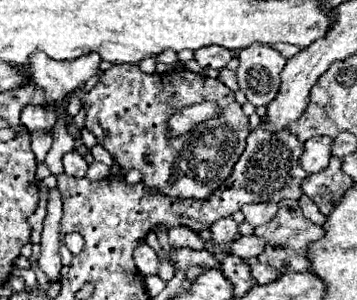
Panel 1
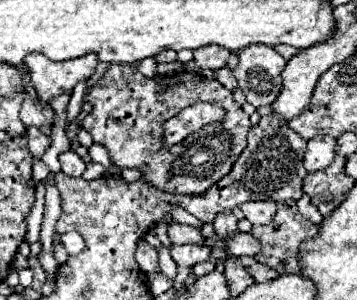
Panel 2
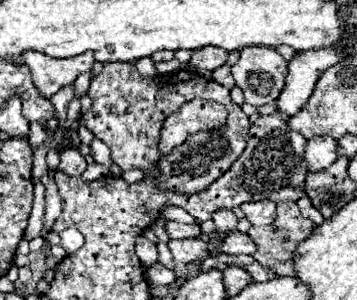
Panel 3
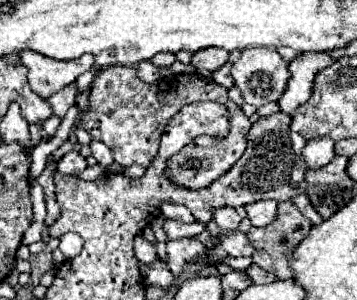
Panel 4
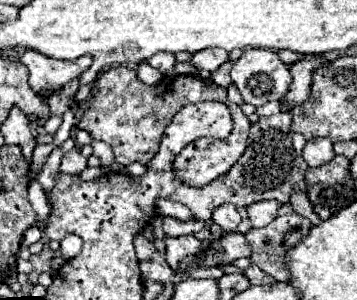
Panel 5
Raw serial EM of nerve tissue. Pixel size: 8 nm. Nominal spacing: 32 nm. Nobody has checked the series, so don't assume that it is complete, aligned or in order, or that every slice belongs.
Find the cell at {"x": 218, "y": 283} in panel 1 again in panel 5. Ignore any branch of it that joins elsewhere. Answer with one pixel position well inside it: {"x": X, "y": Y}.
{"x": 199, "y": 298}

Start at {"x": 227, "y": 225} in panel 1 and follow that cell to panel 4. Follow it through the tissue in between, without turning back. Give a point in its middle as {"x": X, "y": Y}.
{"x": 228, "y": 220}

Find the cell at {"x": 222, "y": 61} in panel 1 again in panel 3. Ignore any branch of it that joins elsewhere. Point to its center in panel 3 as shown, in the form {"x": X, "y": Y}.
{"x": 210, "y": 58}

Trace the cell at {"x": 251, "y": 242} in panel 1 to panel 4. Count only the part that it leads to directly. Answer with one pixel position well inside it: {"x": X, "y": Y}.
{"x": 236, "y": 245}

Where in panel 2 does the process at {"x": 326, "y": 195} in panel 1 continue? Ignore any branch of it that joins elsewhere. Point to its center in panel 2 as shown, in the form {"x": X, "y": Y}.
{"x": 328, "y": 189}

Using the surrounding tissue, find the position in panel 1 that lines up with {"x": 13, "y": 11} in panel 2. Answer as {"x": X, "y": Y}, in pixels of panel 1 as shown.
{"x": 14, "y": 8}

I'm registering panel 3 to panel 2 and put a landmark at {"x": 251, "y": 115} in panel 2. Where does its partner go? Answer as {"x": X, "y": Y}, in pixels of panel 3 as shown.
{"x": 250, "y": 115}

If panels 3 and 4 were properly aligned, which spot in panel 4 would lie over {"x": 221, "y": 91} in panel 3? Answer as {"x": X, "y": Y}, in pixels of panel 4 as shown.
{"x": 222, "y": 92}

